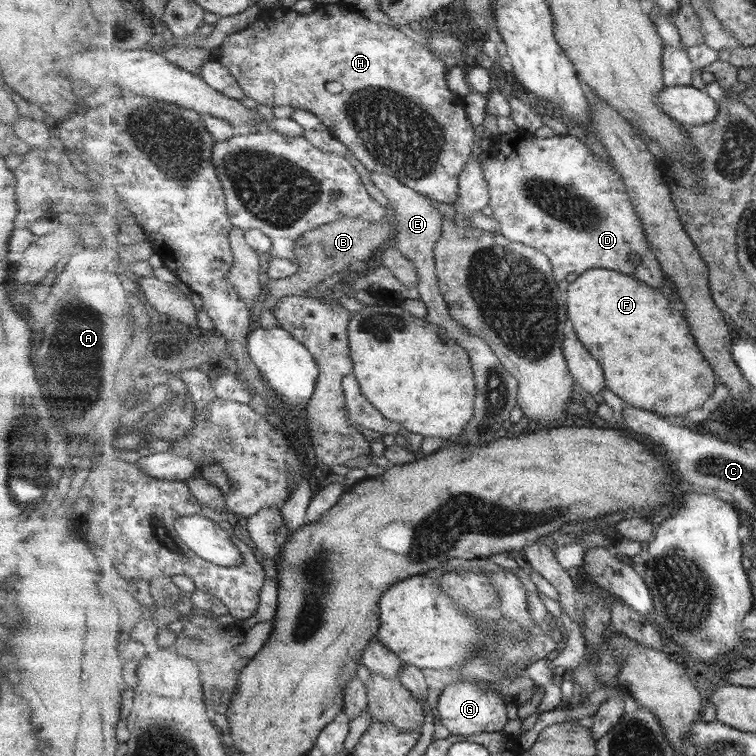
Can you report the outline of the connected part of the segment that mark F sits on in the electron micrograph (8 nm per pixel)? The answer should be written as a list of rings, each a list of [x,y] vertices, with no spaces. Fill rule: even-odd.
[[[592,268],[569,286],[567,306],[581,342],[603,364],[607,386],[629,404],[637,408],[649,408],[651,412],[666,417],[681,416],[685,412],[701,408],[715,392],[719,382],[713,365],[709,364],[697,346],[695,336],[691,334],[691,324],[683,312],[675,310],[663,292],[616,270]]]

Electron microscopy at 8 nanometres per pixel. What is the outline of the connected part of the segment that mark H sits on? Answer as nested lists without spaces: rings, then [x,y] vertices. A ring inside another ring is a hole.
[[[289,8],[275,10],[271,18],[267,20],[256,20],[253,24],[242,30],[236,30],[224,37],[224,40],[218,46],[220,52],[219,61],[223,63],[231,72],[231,75],[239,82],[239,85],[245,91],[248,98],[253,98],[257,103],[267,107],[289,106],[295,109],[303,109],[317,116],[323,124],[327,126],[329,132],[338,139],[347,150],[355,155],[368,170],[383,172],[398,178],[403,184],[413,187],[417,192],[424,194],[430,199],[440,203],[452,205],[458,199],[460,190],[460,174],[468,166],[468,160],[473,154],[473,142],[475,142],[475,130],[473,124],[467,118],[465,112],[465,100],[461,96],[452,92],[448,86],[448,68],[441,58],[433,51],[429,51],[421,43],[415,42],[405,36],[397,27],[385,25],[384,23],[371,22],[369,18],[356,12],[347,12],[347,14],[319,14],[313,10],[308,14],[291,11]],[[329,82],[338,82],[343,86],[339,94],[327,92]]]

